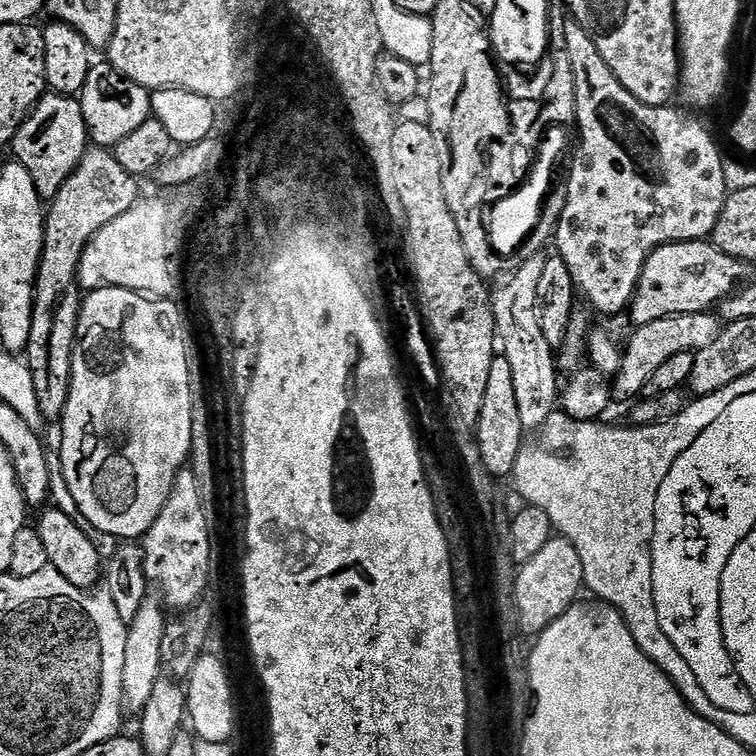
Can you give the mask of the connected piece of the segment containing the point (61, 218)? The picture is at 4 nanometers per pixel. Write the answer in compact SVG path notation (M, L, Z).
M89 147L80 165L66 178L62 190L50 201L44 221L44 252L40 255L40 275L36 278L34 318L26 363L38 390L38 406L45 421L63 421L72 385L72 359L82 307L80 263L86 246L114 218L122 218L138 202L137 177L126 174L109 149Z

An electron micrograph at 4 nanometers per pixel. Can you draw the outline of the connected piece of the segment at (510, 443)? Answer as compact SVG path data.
M503 354L497 355L490 366L490 378L486 381L486 399L482 401L482 414L475 421L474 439L481 448L482 461L492 477L511 477L521 448L525 447L526 429L522 426L522 414L518 414L518 394L514 394L514 370Z

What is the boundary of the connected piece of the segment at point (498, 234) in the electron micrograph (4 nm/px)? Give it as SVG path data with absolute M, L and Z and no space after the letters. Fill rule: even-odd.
M549 127L539 141L533 166L527 180L502 201L484 212L484 229L491 251L502 256L512 255L537 226L546 196L552 184L552 172L559 164L567 146L568 133L565 127Z

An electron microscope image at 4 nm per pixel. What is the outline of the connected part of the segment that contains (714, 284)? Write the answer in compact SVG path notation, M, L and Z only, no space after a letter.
M707 239L687 240L677 244L667 244L661 248L656 248L650 254L650 258L644 263L644 270L640 275L640 282L636 287L636 292L632 295L630 305L630 317L632 316L633 325L649 324L658 322L658 318L667 316L681 316L682 314L694 314L695 312L708 312L715 309L721 300L731 296L745 283L744 275L750 272L749 265L743 260L730 258L722 250L718 250L715 244Z

